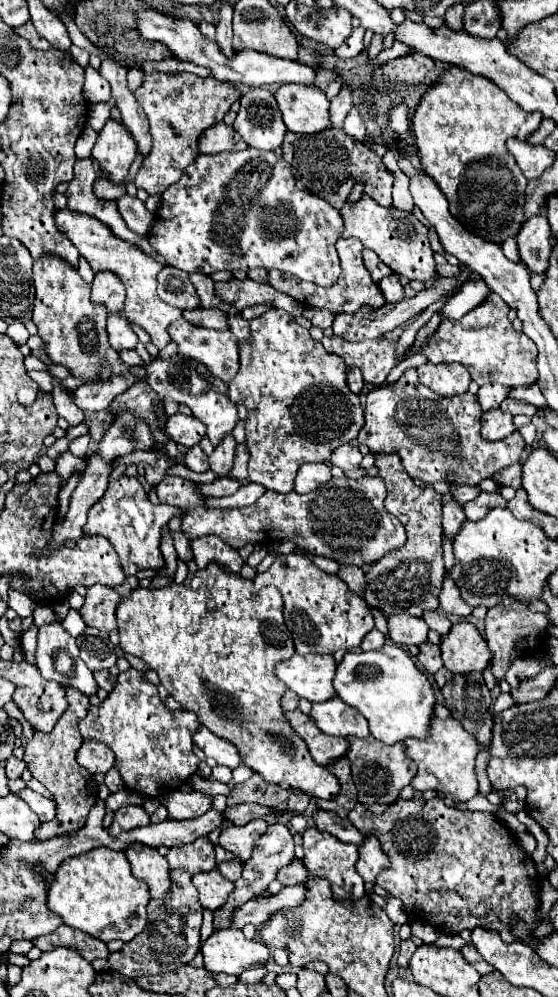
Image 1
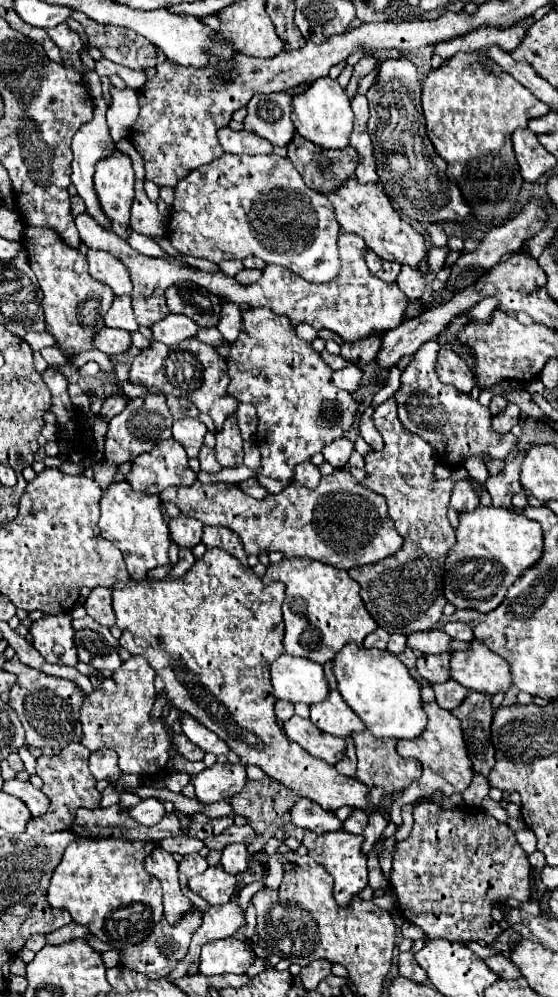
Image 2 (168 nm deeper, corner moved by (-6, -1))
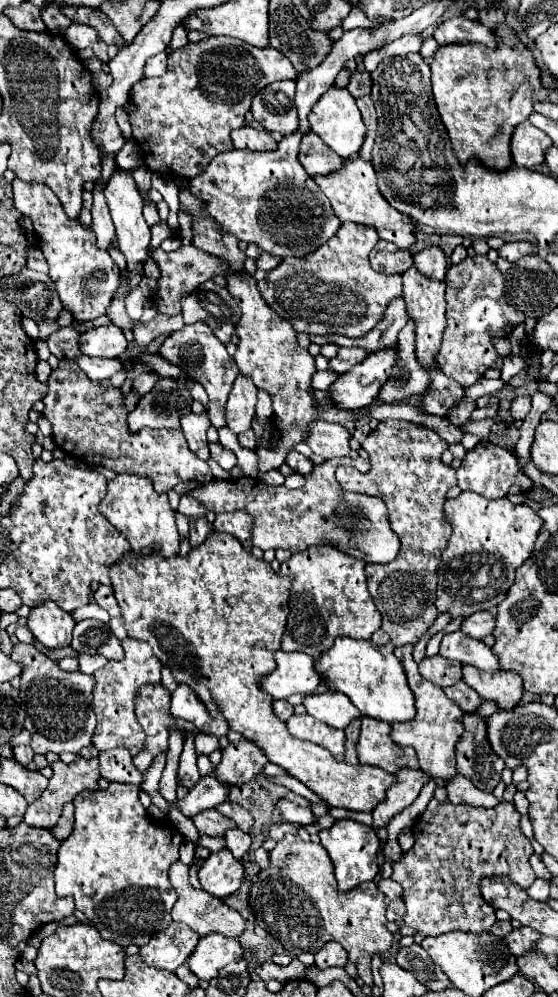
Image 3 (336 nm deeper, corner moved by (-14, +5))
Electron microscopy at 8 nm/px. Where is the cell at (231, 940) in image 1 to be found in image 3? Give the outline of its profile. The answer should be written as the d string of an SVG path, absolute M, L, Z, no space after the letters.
M210 933L200 937L196 951L190 957L190 969L198 979L210 981L216 977L216 971L226 967L232 961L240 961L244 955L244 949L238 939L224 937L220 933Z

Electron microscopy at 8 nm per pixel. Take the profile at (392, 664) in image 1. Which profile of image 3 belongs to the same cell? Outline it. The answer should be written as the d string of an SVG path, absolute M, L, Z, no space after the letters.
M340 637L334 641L328 653L322 653L316 661L316 671L326 679L330 689L336 689L350 697L350 701L362 711L362 715L394 723L406 723L416 717L416 699L408 687L408 679L402 663L394 655L394 645L374 645L364 639Z

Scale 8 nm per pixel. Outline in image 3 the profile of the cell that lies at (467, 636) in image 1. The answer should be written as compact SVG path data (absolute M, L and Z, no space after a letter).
M464 665L464 681L482 697L498 703L500 709L512 709L522 697L522 681L516 671L488 673L474 665Z

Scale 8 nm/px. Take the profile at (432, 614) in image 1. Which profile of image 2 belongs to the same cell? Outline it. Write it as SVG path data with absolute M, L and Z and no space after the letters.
M448 621L442 627L442 631L448 633L452 639L460 639L460 641L472 641L474 639L472 627L468 623L462 623L462 621Z

